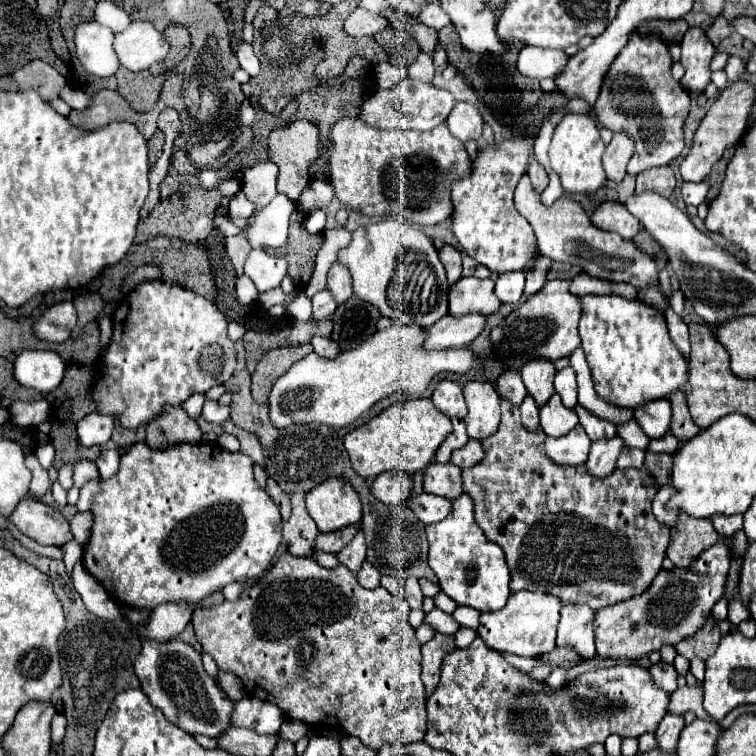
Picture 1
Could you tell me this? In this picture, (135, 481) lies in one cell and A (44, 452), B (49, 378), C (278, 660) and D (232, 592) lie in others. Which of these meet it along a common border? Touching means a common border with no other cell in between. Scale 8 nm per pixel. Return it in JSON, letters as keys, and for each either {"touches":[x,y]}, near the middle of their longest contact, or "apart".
{"A":"apart","B":"apart","C":{"touches":[264,572]},"D":{"touches":[233,582]}}

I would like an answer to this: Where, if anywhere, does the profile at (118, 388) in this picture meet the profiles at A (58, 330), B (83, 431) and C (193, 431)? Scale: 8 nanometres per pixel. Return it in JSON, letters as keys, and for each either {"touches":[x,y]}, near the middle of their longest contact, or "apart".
{"A":"apart","B":{"touches":[107,413]},"C":{"touches":[162,410]}}

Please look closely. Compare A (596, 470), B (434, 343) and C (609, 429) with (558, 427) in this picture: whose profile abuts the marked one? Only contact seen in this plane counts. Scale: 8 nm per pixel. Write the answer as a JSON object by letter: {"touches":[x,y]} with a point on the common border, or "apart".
{"A":"apart","B":"apart","C":{"touches":[577,416]}}

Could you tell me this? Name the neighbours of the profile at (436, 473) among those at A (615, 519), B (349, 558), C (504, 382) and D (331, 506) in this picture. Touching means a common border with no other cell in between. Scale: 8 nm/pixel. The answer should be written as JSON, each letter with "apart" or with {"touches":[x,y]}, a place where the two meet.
{"A":{"touches":[462,480]},"B":"apart","C":"apart","D":"apart"}

